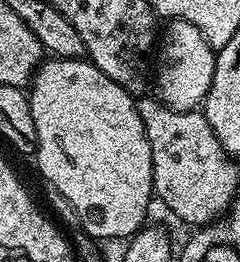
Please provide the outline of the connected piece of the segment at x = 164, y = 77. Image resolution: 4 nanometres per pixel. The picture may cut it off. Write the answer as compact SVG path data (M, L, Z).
M174 18L164 27L160 35L160 45L155 54L155 82L161 85L160 101L172 110L196 110L205 101L205 93L213 83L214 51L206 45L205 38L191 24L182 18Z

